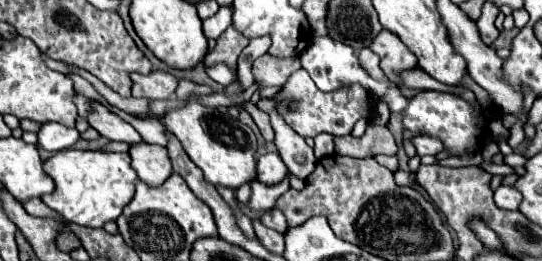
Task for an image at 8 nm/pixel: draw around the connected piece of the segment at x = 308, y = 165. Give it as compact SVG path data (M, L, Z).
M261 98L257 102L257 108L269 114L271 126L275 130L275 146L277 146L283 162L289 166L289 172L305 180L317 164L313 148L307 146L307 142L301 136L297 136L293 128L287 126L287 122L281 118L281 114L277 114L275 98Z

